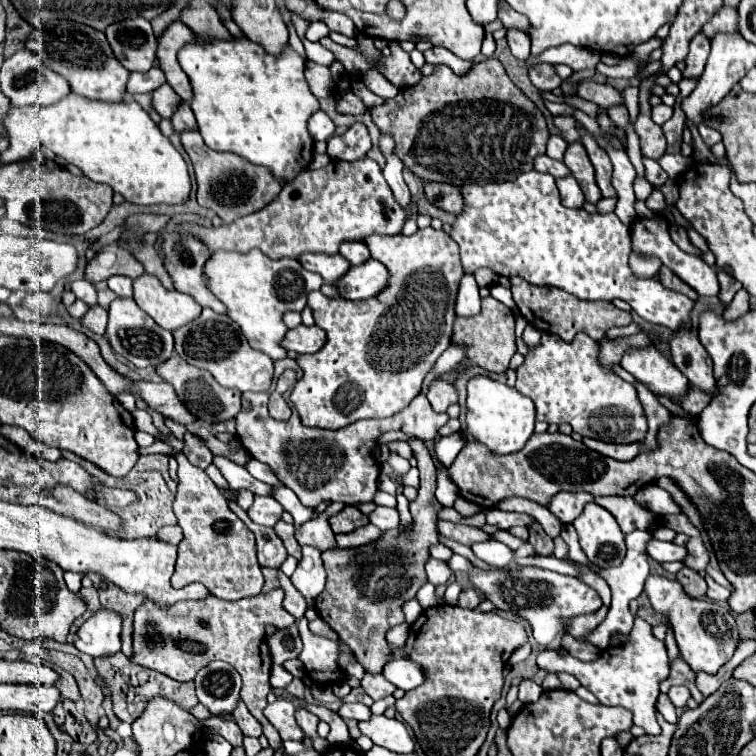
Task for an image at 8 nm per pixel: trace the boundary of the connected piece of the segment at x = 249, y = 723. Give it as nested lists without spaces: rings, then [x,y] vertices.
[[[239,701],[235,713],[233,713],[233,719],[237,721],[237,725],[241,727],[241,731],[245,735],[251,735],[251,737],[261,737],[261,725],[259,721],[249,713],[249,709],[245,707],[243,701]]]

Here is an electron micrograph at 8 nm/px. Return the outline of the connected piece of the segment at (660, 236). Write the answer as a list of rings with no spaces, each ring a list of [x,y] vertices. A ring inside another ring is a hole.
[[[637,217],[633,227],[631,227],[631,237],[633,237],[633,249],[643,253],[643,255],[655,255],[661,259],[665,267],[669,267],[677,277],[681,277],[689,287],[693,287],[699,295],[717,295],[719,293],[719,281],[717,281],[717,271],[709,267],[701,257],[689,255],[681,251],[669,237],[669,229],[665,221],[657,219],[641,219]]]

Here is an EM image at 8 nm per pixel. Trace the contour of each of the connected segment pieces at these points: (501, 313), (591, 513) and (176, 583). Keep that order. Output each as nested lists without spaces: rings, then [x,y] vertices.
[[[493,297],[481,299],[481,311],[475,317],[457,317],[453,323],[453,337],[451,345],[463,345],[465,357],[449,371],[439,375],[447,383],[455,383],[459,373],[467,367],[483,367],[491,373],[505,373],[509,369],[509,361],[515,355],[515,319],[513,313]]]
[[[587,503],[583,513],[573,521],[579,545],[587,559],[597,567],[617,567],[625,557],[625,535],[615,517],[597,503]]]
[[[177,453],[175,459],[179,463],[179,489],[173,507],[185,537],[179,543],[179,559],[171,585],[179,589],[199,581],[209,589],[211,595],[231,601],[259,595],[263,589],[263,575],[257,563],[255,535],[227,507],[227,499],[203,469],[191,465],[183,453]]]

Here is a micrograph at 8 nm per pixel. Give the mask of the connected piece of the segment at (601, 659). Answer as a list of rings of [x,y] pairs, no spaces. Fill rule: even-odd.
[[[635,617],[635,627],[629,633],[629,641],[625,645],[607,647],[605,651],[599,653],[599,657],[595,661],[585,663],[571,655],[559,657],[557,651],[545,649],[537,657],[537,665],[545,671],[555,669],[555,673],[565,671],[565,673],[575,675],[579,679],[579,683],[599,699],[599,703],[621,705],[633,713],[633,723],[643,727],[645,733],[649,733],[649,735],[661,733],[661,727],[655,717],[657,715],[655,703],[659,697],[659,683],[669,673],[669,659],[667,659],[665,643],[651,635],[651,625],[647,621],[643,621],[641,617]]]

